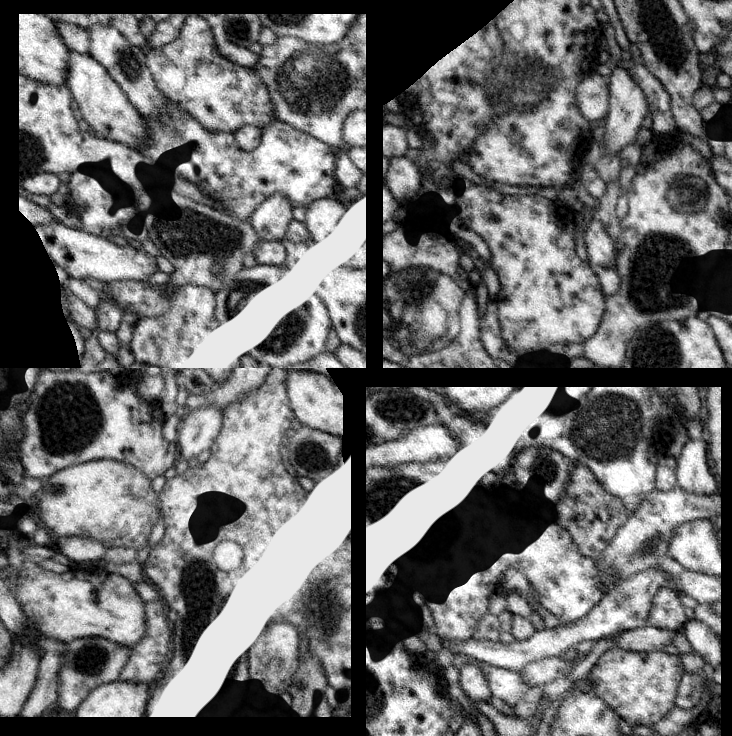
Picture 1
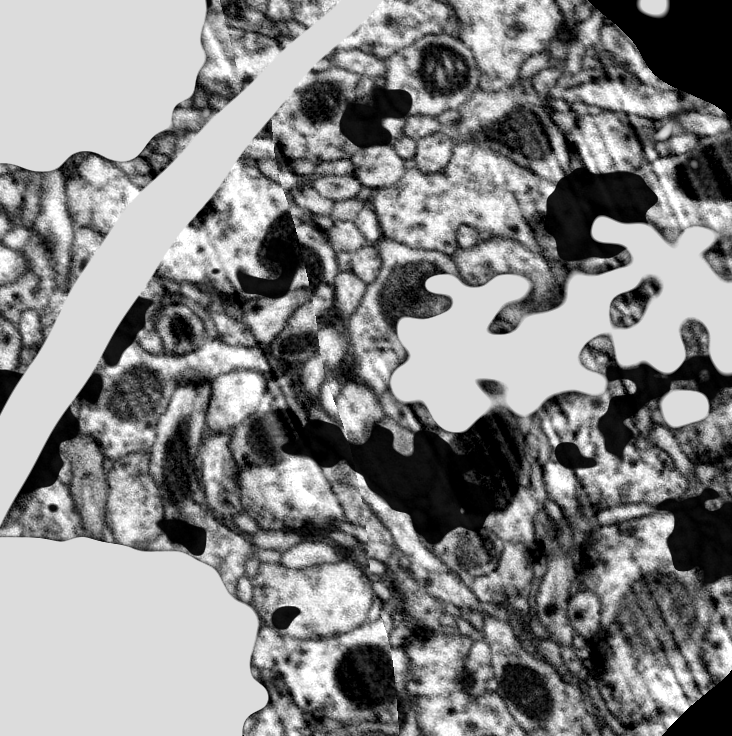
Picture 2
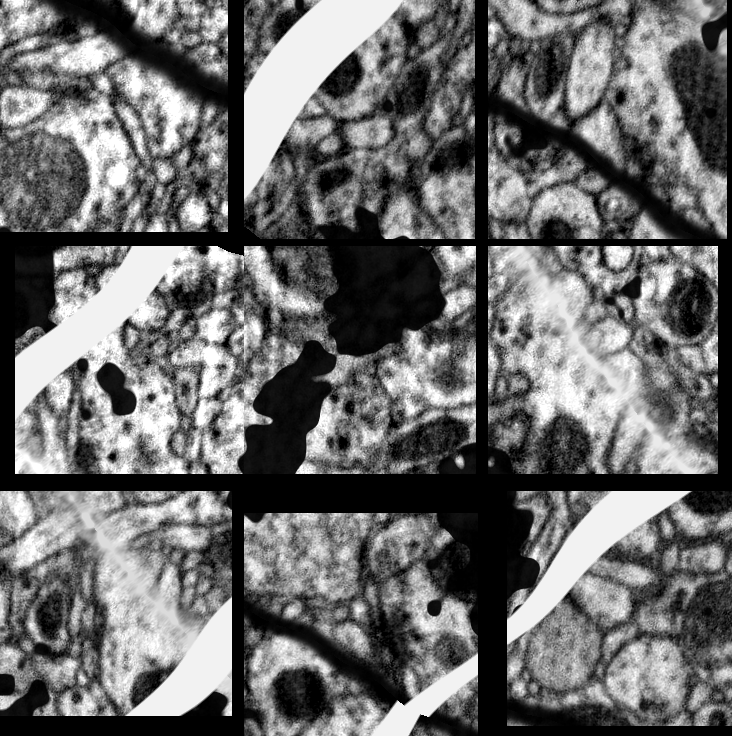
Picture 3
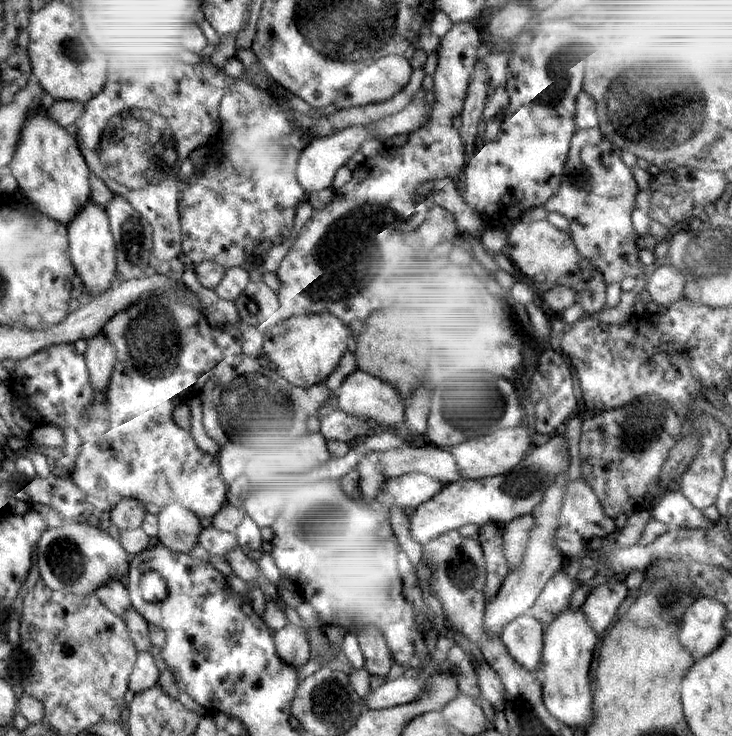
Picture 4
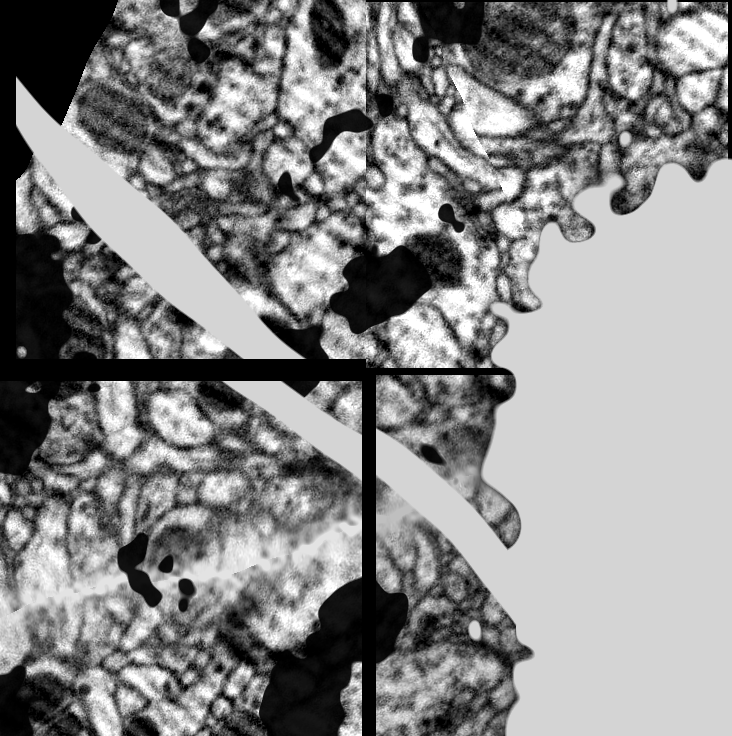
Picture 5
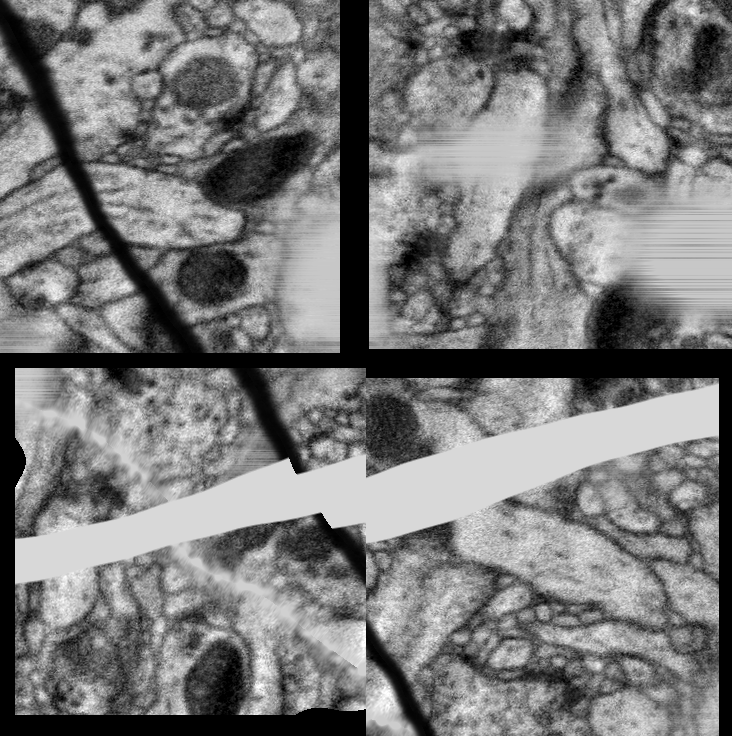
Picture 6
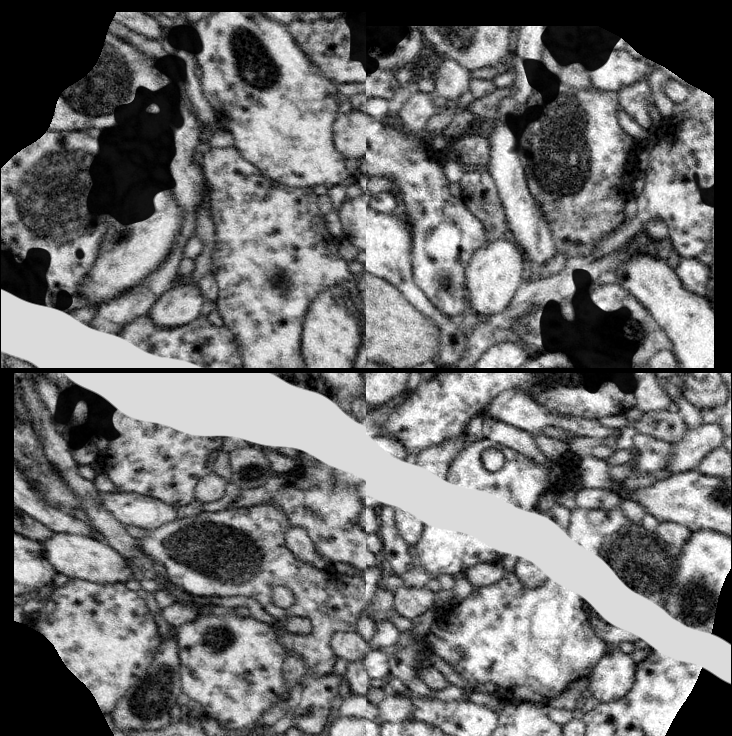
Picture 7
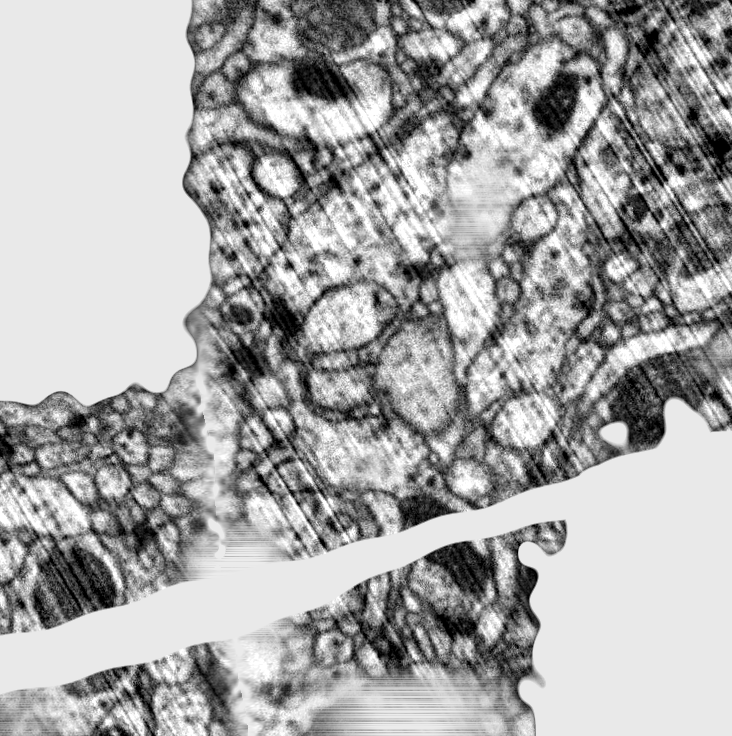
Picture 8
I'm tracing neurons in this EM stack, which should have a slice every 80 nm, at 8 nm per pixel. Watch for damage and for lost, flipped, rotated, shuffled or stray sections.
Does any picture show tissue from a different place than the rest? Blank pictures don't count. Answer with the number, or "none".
6

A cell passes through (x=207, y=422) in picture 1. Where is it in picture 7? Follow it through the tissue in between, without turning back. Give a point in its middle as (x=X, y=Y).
(x=451, y=81)

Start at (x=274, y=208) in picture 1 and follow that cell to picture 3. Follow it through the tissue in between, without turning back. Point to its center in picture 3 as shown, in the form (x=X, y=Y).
(x=608, y=335)

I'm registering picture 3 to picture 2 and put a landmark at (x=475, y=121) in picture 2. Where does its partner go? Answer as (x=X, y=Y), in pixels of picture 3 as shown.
(x=651, y=358)

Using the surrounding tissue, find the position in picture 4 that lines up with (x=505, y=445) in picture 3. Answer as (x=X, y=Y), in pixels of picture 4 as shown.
(x=199, y=336)

